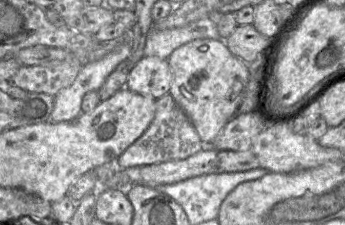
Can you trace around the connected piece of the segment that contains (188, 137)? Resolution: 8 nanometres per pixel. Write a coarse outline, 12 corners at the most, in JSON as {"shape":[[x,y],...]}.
{"shape":[[168,93],[147,130],[118,157],[130,168],[182,160],[204,147]]}

